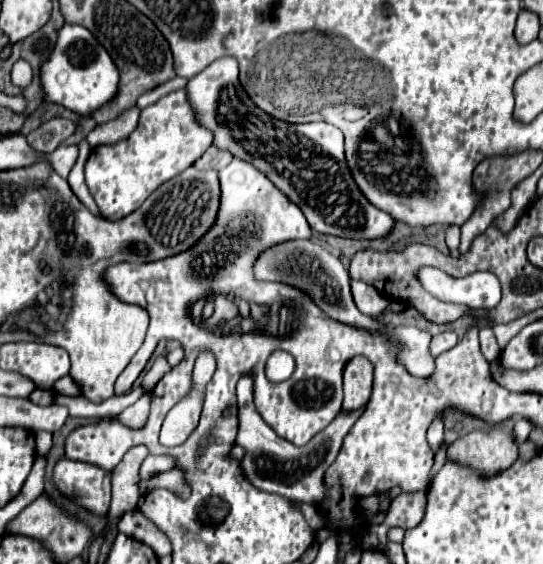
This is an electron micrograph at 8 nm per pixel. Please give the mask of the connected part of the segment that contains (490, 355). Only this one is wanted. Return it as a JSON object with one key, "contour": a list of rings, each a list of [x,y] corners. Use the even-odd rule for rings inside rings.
{"contour":[[[482,327],[480,329],[480,349],[482,349],[482,355],[488,361],[494,361],[500,355],[500,349],[498,349],[498,343],[496,343],[492,327]]]}

